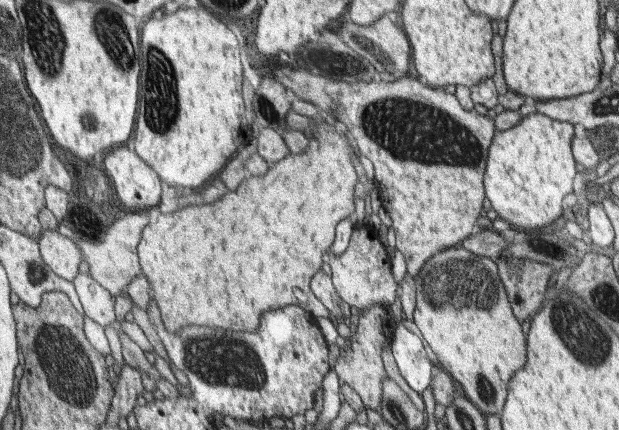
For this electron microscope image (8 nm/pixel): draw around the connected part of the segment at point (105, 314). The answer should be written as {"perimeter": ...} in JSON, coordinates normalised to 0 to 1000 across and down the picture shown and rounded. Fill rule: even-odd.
{"perimeter":[[[142,633],[126,637],[118,658],[137,733],[162,758],[187,758],[184,728],[189,695],[178,684],[178,677],[152,651]]]}

